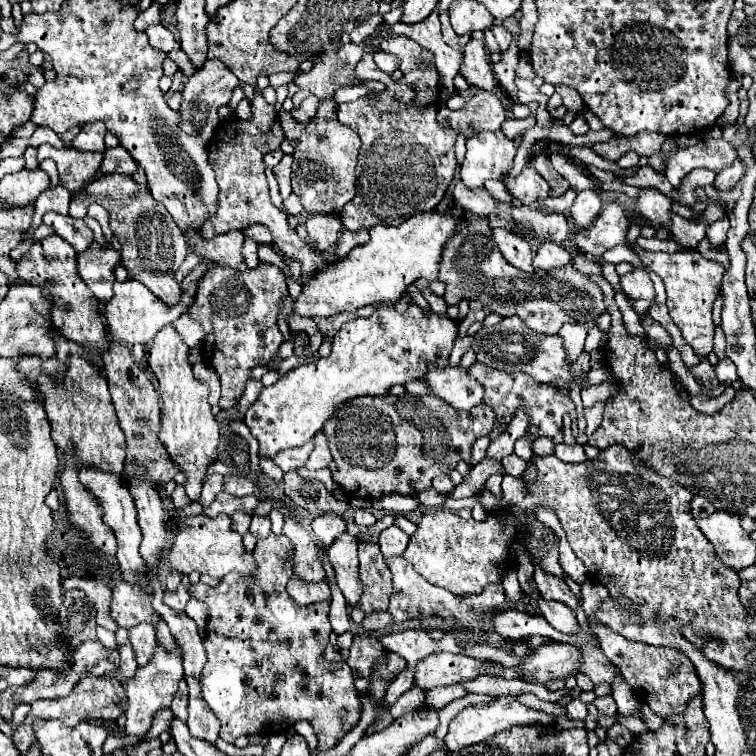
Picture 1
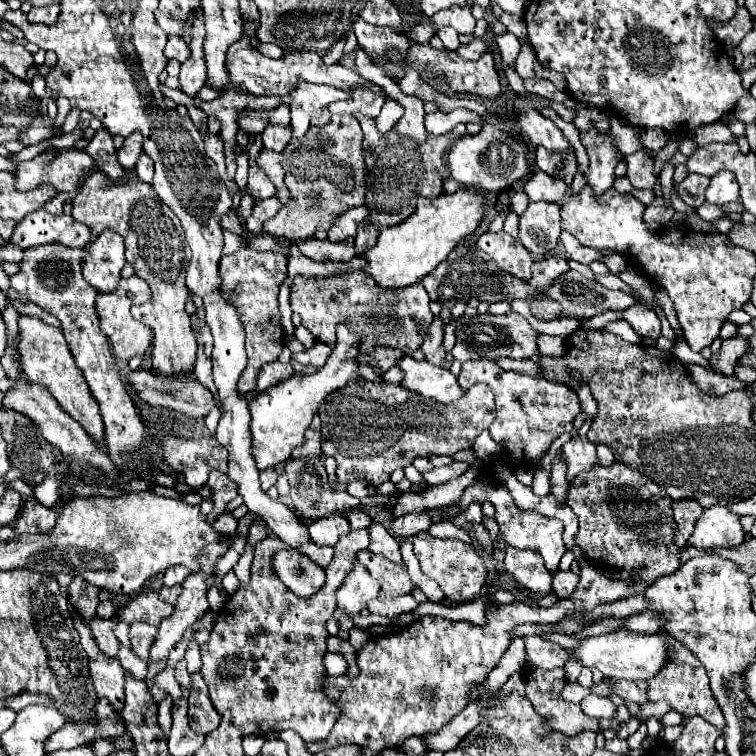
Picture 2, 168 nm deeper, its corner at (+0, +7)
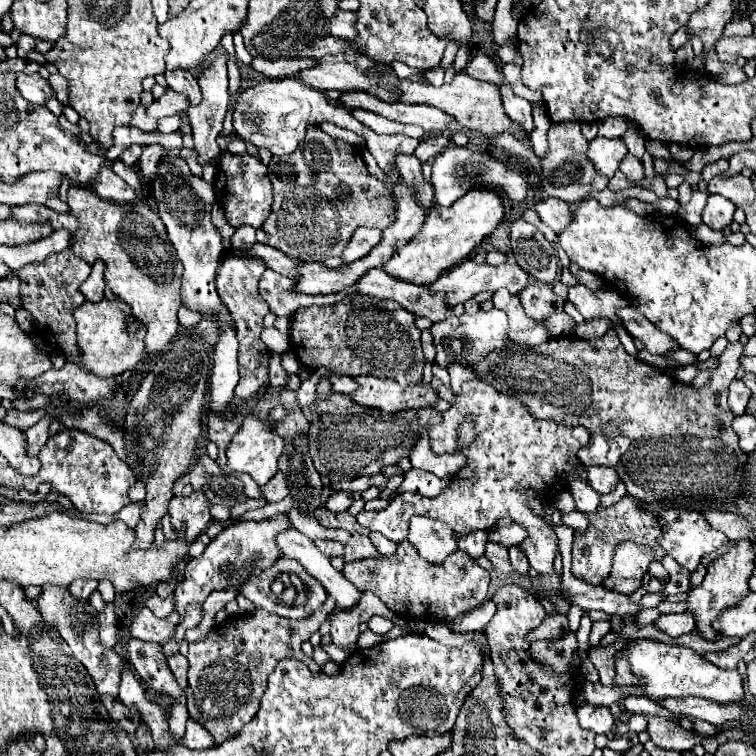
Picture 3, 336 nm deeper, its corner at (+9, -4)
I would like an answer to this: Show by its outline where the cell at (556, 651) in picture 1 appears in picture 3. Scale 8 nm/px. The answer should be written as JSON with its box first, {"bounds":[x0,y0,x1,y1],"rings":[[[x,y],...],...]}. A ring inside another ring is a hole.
{"bounds":[615,640,745,704],"rings":[[[629,640],[623,652],[617,652],[615,656],[629,658],[633,674],[643,678],[639,688],[643,688],[651,700],[669,696],[671,698],[701,696],[723,704],[723,702],[743,702],[745,698],[743,678],[737,670],[721,670],[685,646],[673,646],[655,640]]]}

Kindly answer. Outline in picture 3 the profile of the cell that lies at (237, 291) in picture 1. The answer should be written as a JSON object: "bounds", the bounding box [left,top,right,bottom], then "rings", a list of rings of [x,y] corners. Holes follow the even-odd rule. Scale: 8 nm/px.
{"bounds":[217,256,269,400],"rings":[[[227,256],[219,270],[217,270],[217,292],[223,304],[229,308],[235,324],[237,324],[237,338],[239,338],[239,384],[235,388],[237,400],[251,400],[255,398],[263,386],[269,382],[269,352],[261,342],[259,334],[263,330],[263,318],[269,312],[267,302],[261,298],[257,284],[265,272],[265,264],[255,258],[245,256]]]}

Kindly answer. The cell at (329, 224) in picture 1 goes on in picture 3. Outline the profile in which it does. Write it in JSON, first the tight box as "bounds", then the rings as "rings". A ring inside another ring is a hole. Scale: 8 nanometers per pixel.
{"bounds":[343,228,381,264],"rings":[[[357,228],[349,246],[345,248],[343,252],[343,262],[349,264],[349,262],[355,262],[355,260],[361,260],[363,256],[367,256],[367,252],[371,252],[371,248],[375,244],[379,244],[381,240],[381,230],[377,228]]]}

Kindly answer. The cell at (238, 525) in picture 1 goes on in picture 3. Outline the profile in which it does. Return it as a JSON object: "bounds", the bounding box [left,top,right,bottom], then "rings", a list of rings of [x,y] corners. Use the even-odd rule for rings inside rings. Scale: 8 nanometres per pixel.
{"bounds":[189,534,211,558],"rings":[[[207,534],[199,536],[199,538],[191,544],[191,548],[189,548],[189,556],[191,556],[191,558],[201,556],[201,554],[203,554],[203,550],[207,548],[207,544],[209,544],[209,542],[211,542],[211,540],[209,540],[209,536],[207,536]]]}

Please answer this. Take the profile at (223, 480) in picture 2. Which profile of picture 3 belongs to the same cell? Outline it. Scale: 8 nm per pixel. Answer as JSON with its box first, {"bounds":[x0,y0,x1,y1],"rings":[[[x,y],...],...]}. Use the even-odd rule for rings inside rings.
{"bounds":[169,492,209,542],"rings":[[[193,492],[191,496],[173,496],[169,502],[169,516],[171,526],[177,536],[183,536],[183,540],[193,542],[199,534],[203,534],[209,524],[209,500],[203,492]]]}

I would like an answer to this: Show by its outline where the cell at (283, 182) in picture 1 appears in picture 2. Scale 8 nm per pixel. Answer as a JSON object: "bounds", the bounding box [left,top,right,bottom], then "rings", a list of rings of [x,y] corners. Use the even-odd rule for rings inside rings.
{"bounds":[256,149,288,203],"rings":[[[262,149],[256,163],[268,173],[268,177],[272,179],[272,183],[276,185],[276,195],[282,203],[288,203],[288,187],[284,185],[284,169],[280,165],[282,161],[282,153],[276,153],[276,151],[270,151],[270,149]]]}

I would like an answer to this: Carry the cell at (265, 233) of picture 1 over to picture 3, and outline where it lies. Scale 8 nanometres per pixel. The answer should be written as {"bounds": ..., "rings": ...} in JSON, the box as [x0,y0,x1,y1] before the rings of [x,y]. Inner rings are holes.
{"bounds":[257,126,397,262],"rings":[[[319,126],[307,128],[305,140],[293,154],[273,156],[267,172],[273,184],[273,204],[271,214],[257,230],[257,242],[269,244],[291,258],[299,258],[303,262],[325,262],[331,256],[343,254],[343,248],[347,246],[347,240],[351,240],[351,232],[355,232],[355,228],[367,226],[383,230],[395,220],[397,204],[393,200],[391,186],[369,174],[365,160],[357,148],[343,140],[331,138]]]}

